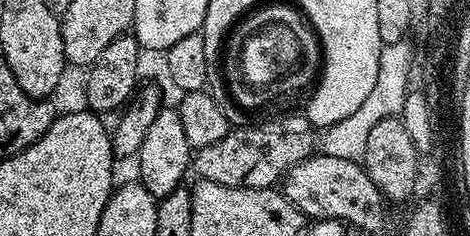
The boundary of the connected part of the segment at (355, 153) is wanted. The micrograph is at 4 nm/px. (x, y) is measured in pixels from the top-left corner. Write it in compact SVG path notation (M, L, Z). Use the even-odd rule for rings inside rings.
M404 40L397 43L382 45L379 56L379 76L375 88L371 88L371 96L359 104L358 110L351 112L347 120L339 120L339 124L324 127L322 138L319 138L320 153L327 156L339 156L339 160L361 162L367 152L367 140L375 124L379 120L398 117L404 108L405 97L409 90L409 73L411 72L414 55L412 41Z

